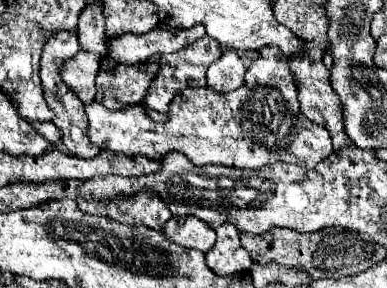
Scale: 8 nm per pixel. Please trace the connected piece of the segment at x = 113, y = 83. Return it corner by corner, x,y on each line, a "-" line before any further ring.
154,55
140,66
119,64
112,73
100,71
96,77
96,101
106,109
140,105
158,69
158,57

